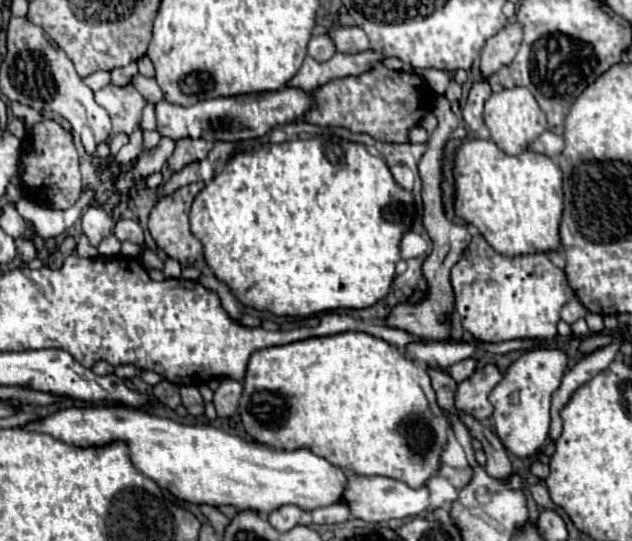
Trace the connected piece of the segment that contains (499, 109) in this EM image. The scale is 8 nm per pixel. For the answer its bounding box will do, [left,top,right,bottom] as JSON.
[484,86,548,156]

